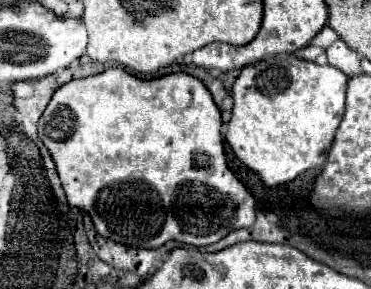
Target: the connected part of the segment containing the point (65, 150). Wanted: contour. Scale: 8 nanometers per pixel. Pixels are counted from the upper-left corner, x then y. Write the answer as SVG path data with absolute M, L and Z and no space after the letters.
M116 65L116 67L110 67L102 73L98 73L98 75L74 79L74 81L62 85L54 93L52 101L48 103L46 111L40 117L38 137L46 145L46 149L50 151L50 155L56 163L68 205L84 209L92 217L92 223L94 223L94 229L98 231L98 235L102 235L106 239L114 239L116 243L122 243L128 247L158 249L166 241L178 241L178 243L192 245L192 247L206 247L206 245L220 241L230 231L250 227L254 223L254 203L256 201L248 193L248 189L234 177L234 173L228 169L228 163L226 163L220 109L216 107L206 85L188 73L170 73L170 75L162 75L162 77L154 77L154 79L140 79L132 73L126 73L122 67Z

